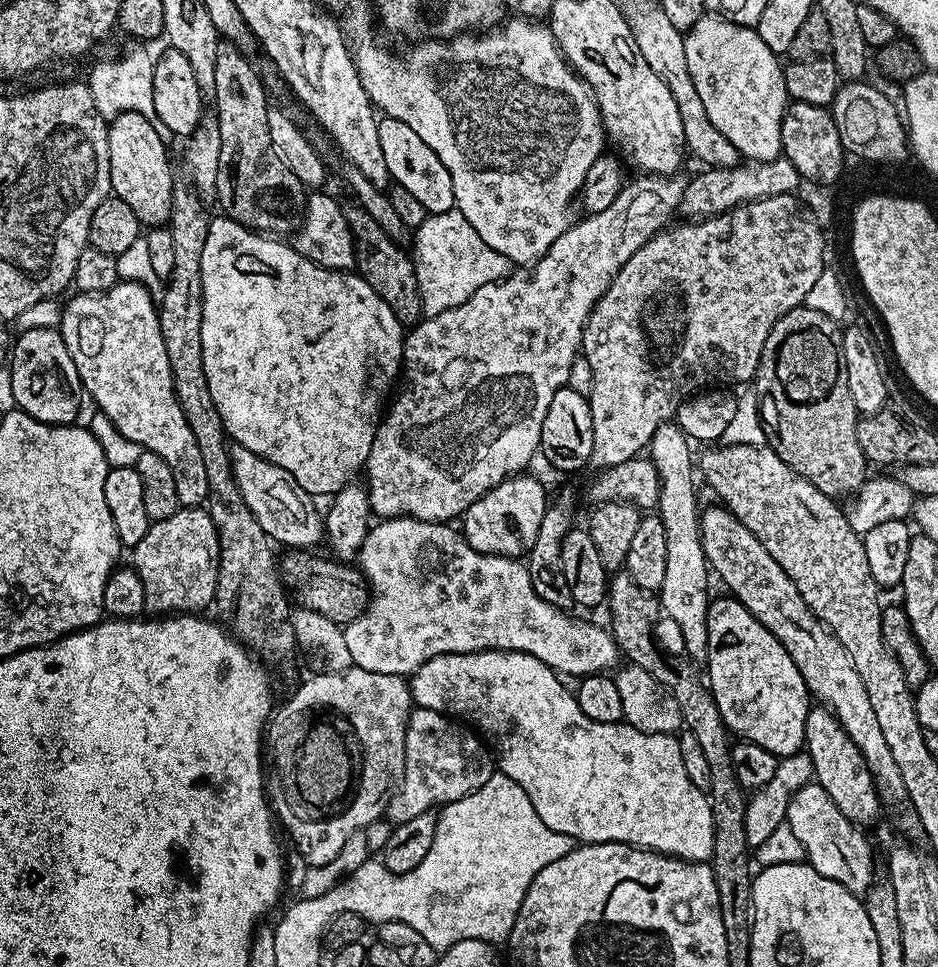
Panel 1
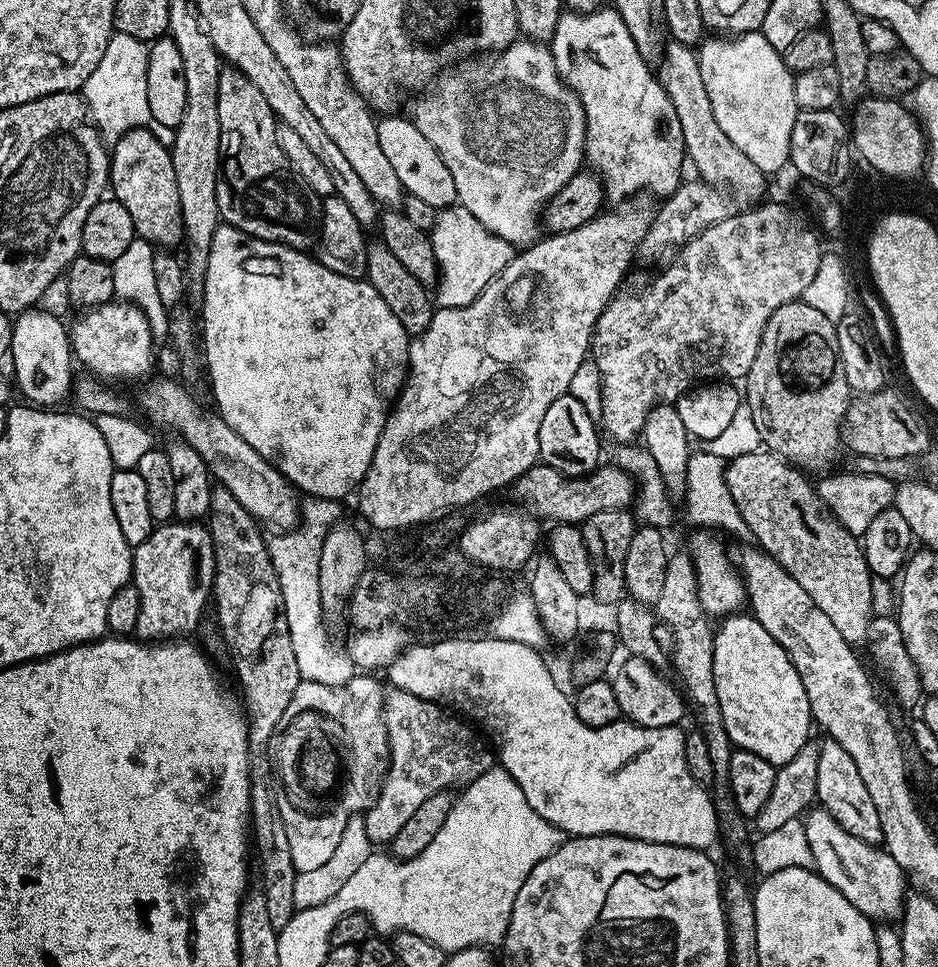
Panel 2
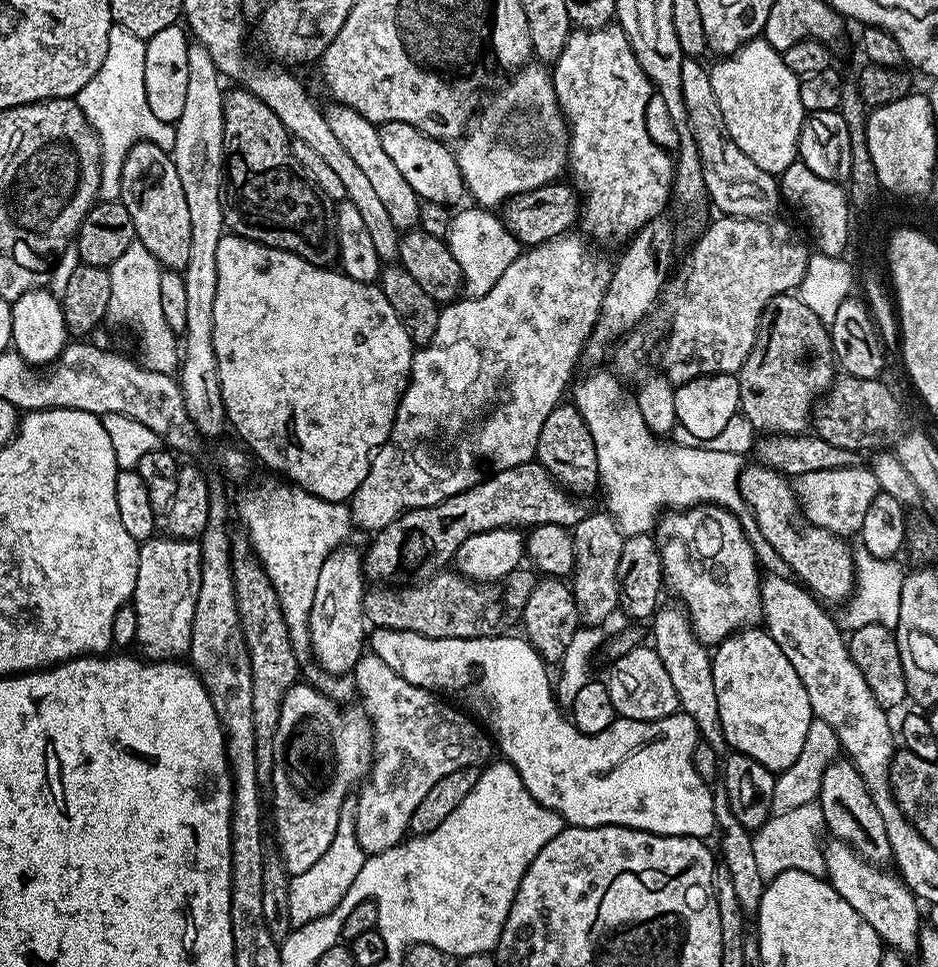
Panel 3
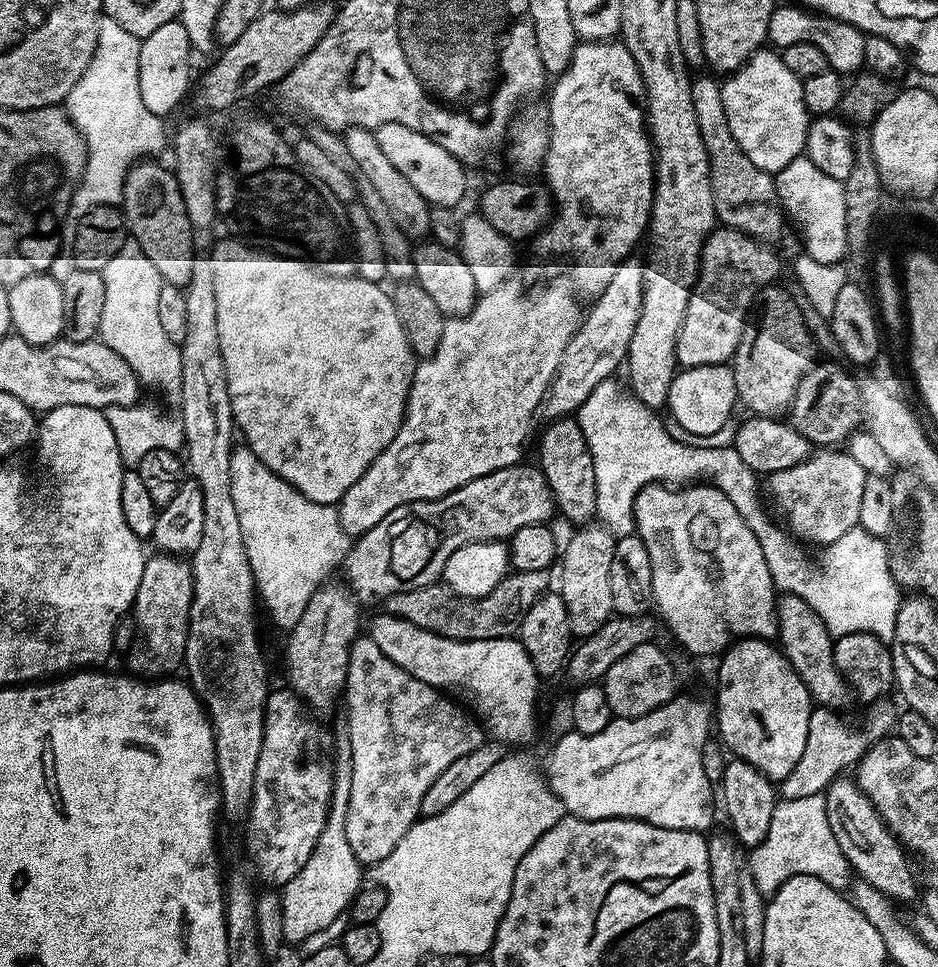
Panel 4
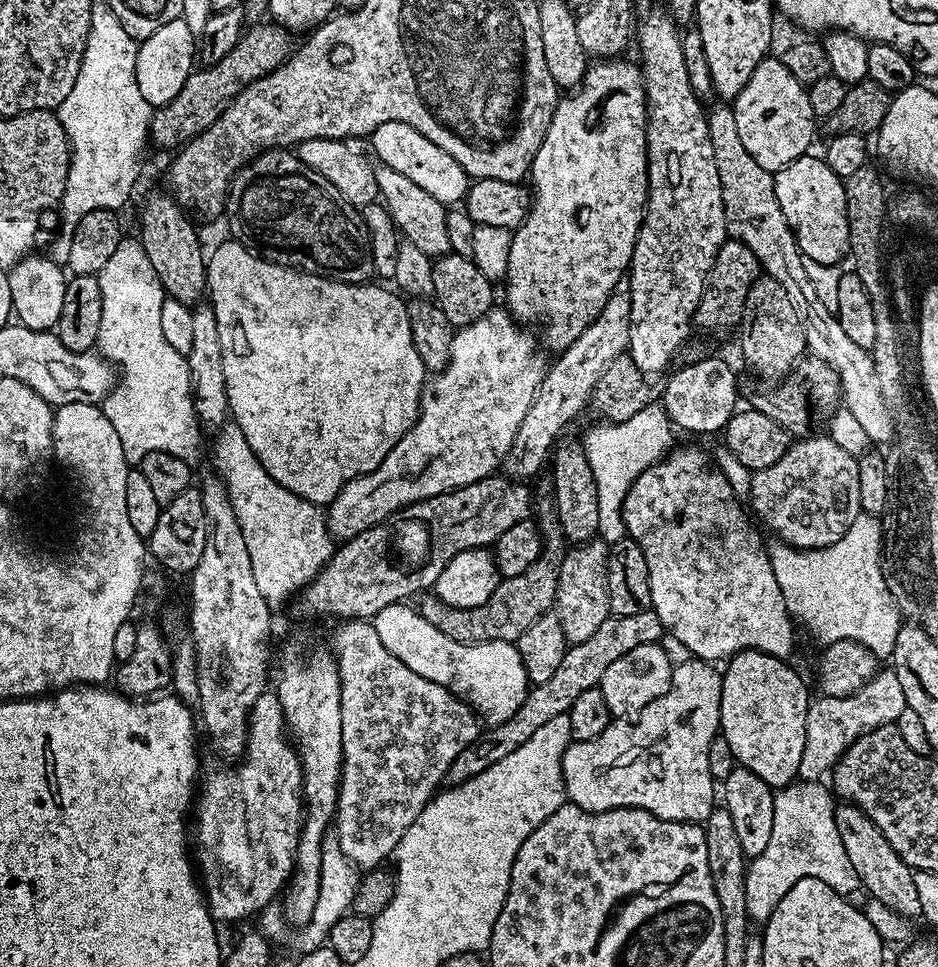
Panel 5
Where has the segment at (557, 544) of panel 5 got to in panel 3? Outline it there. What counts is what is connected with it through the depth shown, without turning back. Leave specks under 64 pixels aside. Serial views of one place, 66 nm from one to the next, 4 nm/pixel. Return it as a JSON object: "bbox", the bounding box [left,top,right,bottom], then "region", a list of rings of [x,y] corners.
{"bbox":[364,566,537,638],"region":[[[521,566],[495,581],[494,586],[473,586],[448,570],[415,584],[380,582],[365,591],[364,619],[372,628],[410,630],[426,638],[503,636],[521,623],[526,598],[530,598],[537,579],[535,571]]]}

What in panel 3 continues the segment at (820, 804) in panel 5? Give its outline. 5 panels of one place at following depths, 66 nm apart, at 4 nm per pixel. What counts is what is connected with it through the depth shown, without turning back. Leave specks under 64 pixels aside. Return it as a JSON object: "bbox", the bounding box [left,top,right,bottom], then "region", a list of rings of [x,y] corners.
{"bbox":[752,802,824,878],"region":[[[816,802],[794,806],[794,810],[786,810],[786,814],[769,816],[762,827],[755,829],[752,837],[755,863],[760,875],[771,878],[786,870],[802,870],[806,874],[823,877],[824,850],[820,832],[824,831],[824,815]]]}

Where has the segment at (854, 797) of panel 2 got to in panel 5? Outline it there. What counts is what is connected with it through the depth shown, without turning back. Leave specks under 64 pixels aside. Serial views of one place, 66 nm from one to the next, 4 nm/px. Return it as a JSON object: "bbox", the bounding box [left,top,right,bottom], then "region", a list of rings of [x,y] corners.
{"bbox":[836,802,922,917],"region":[[[847,802],[836,804],[836,825],[838,834],[842,838],[842,846],[846,846],[846,855],[850,857],[863,891],[868,891],[867,895],[871,899],[890,906],[892,912],[899,912],[901,917],[919,917],[922,905],[918,903],[918,886],[914,886],[914,871],[906,866],[906,862],[902,862],[902,858],[898,858],[894,846],[890,846],[890,842],[886,842],[886,834],[882,834],[882,830],[878,830],[878,826],[874,826],[874,822],[870,822],[870,818],[866,818],[863,810]]]}

